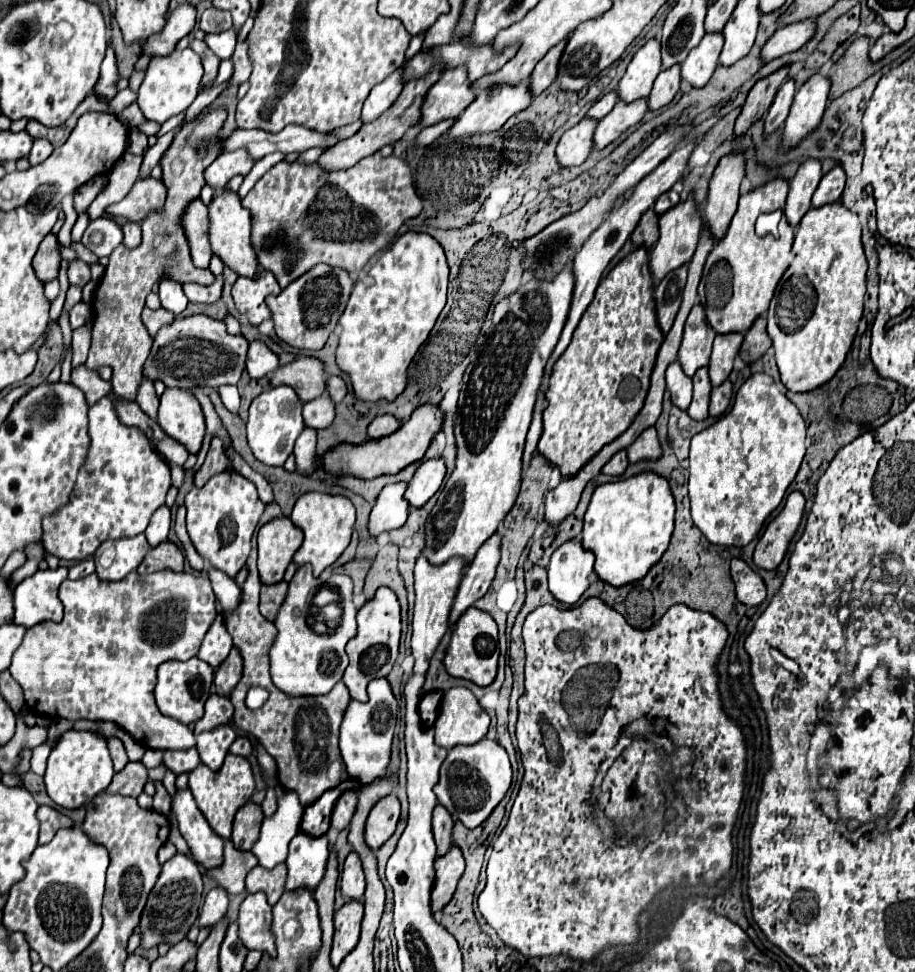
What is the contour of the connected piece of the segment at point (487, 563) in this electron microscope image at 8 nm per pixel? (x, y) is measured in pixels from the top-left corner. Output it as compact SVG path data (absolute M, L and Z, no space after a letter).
M495 533L493 537L489 537L489 541L481 545L475 559L467 567L451 609L451 617L449 617L451 625L459 619L459 615L467 607L471 607L479 597L483 597L489 591L491 581L495 577L495 569L501 559L501 553L497 553L497 543L501 543L501 533Z

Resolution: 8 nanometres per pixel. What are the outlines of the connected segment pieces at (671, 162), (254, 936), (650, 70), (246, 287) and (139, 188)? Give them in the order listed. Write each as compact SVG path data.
M687 143L687 145L679 147L679 149L673 151L663 163L659 163L659 165L655 167L655 171L651 171L645 179L641 179L641 181L631 189L631 193L623 199L623 203L621 203L619 207L613 207L613 209L611 209L611 213L607 215L607 219L591 233L591 237L585 241L583 249L575 255L575 259L573 259L575 289L573 289L571 309L569 309L569 317L567 317L565 329L563 329L563 333L561 333L561 337L559 337L559 343L555 345L555 349L553 349L553 353L551 353L551 357L549 357L549 361L547 361L547 365L545 365L545 377L543 377L541 389L539 389L539 393L537 393L537 403L535 403L535 411L533 411L533 421L531 421L531 427L529 427L529 433L527 433L527 441L525 441L523 471L527 471L529 461L531 461L533 453L535 453L535 449L537 449L537 441L541 439L541 429L543 429L543 417L541 417L541 413L543 413L543 407L545 407L545 391L547 391L547 387L549 387L549 377L551 377L551 371L553 371L555 361L561 357L561 353L563 353L563 351L567 349L567 345L571 343L573 331L575 331L575 327L579 325L581 315L583 315L585 309L589 307L589 303L591 303L591 299L593 299L593 295L595 295L595 289L597 289L597 285L599 285L599 281L601 281L601 275L603 275L605 267L607 267L609 261L617 255L617 251L623 247L623 243L627 241L627 237L631 235L631 231L633 231L635 225L639 223L639 217L641 217L649 207L653 207L653 203L657 201L657 197L659 197L661 193L669 191L669 189L673 187L673 183L681 179L683 169L685 169L685 163L687 163L687 159L689 159L689 155L691 155L693 149L695 149L695 143Z
M249 893L239 907L239 939L247 949L267 951L275 955L275 939L269 933L271 927L271 905L265 893Z
M649 39L631 59L627 73L619 81L619 99L635 101L641 97L649 97L649 89L657 73L661 71L661 41Z
M261 269L255 279L239 277L233 285L233 301L239 313L247 315L251 325L259 325L269 319L271 313L265 305L265 297L269 293L281 293L277 279L267 269Z
M153 177L137 179L131 191L119 203L107 207L107 213L113 217L125 217L129 221L141 223L151 211L161 211L165 205L165 185Z

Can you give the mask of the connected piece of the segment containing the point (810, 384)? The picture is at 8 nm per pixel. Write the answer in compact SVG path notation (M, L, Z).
M839 201L829 203L825 207L809 209L809 213L801 219L801 223L795 229L793 249L795 249L795 261L785 271L771 299L767 333L773 341L781 381L787 385L789 391L803 393L827 383L835 375L835 371L843 365L845 355L853 343L857 323L863 315L867 259L863 253L861 225L857 213L849 211Z

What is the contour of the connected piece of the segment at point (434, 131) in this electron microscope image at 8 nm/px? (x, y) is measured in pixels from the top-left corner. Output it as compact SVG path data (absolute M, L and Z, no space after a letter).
M445 119L437 125L431 125L431 127L425 127L417 137L415 137L415 145L421 145L421 147L427 147L431 145L435 139L439 139L451 125L453 125L455 119Z

